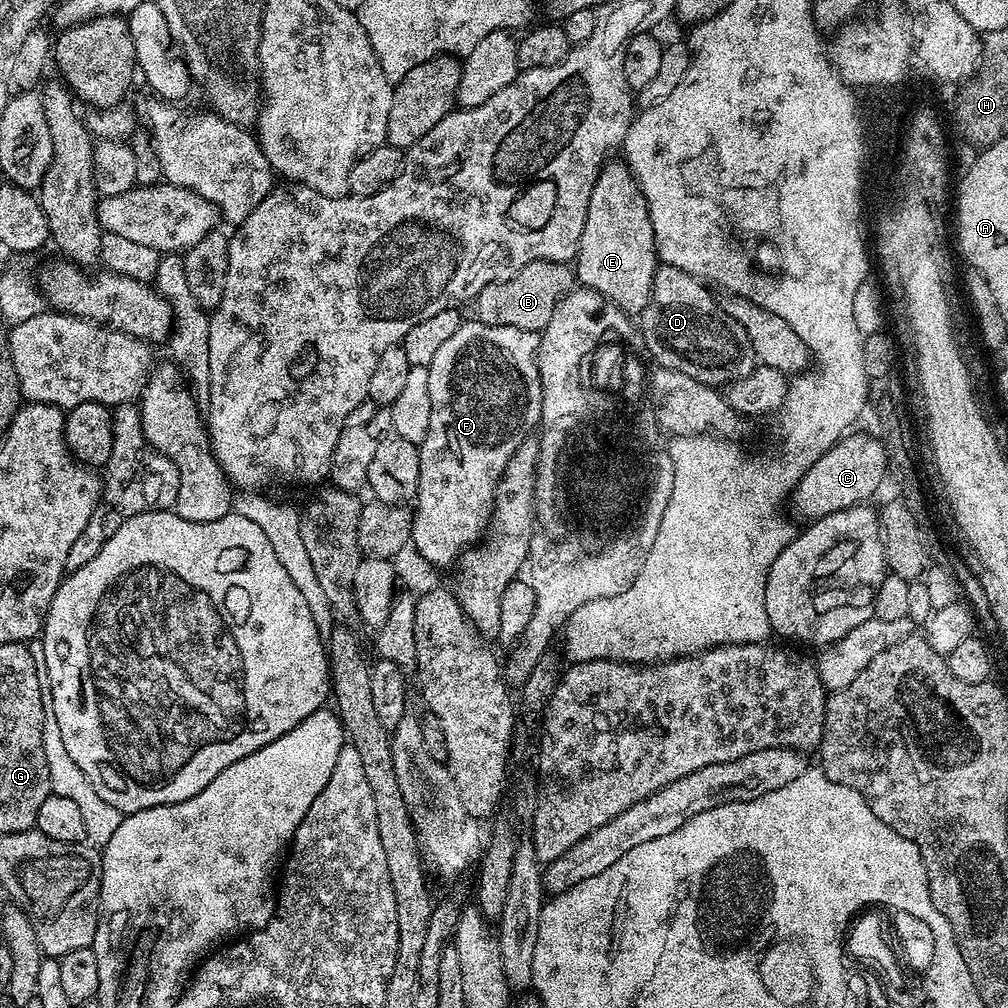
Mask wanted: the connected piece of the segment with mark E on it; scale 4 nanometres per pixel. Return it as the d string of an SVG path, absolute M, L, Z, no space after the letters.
M605 163L594 182L594 190L590 196L590 206L586 214L586 226L580 239L580 250L574 261L577 281L585 287L602 293L607 300L618 305L624 313L640 314L652 299L652 283L657 267L656 235L650 220L648 199L644 197L644 191L641 190L636 175L632 173L627 163Z

